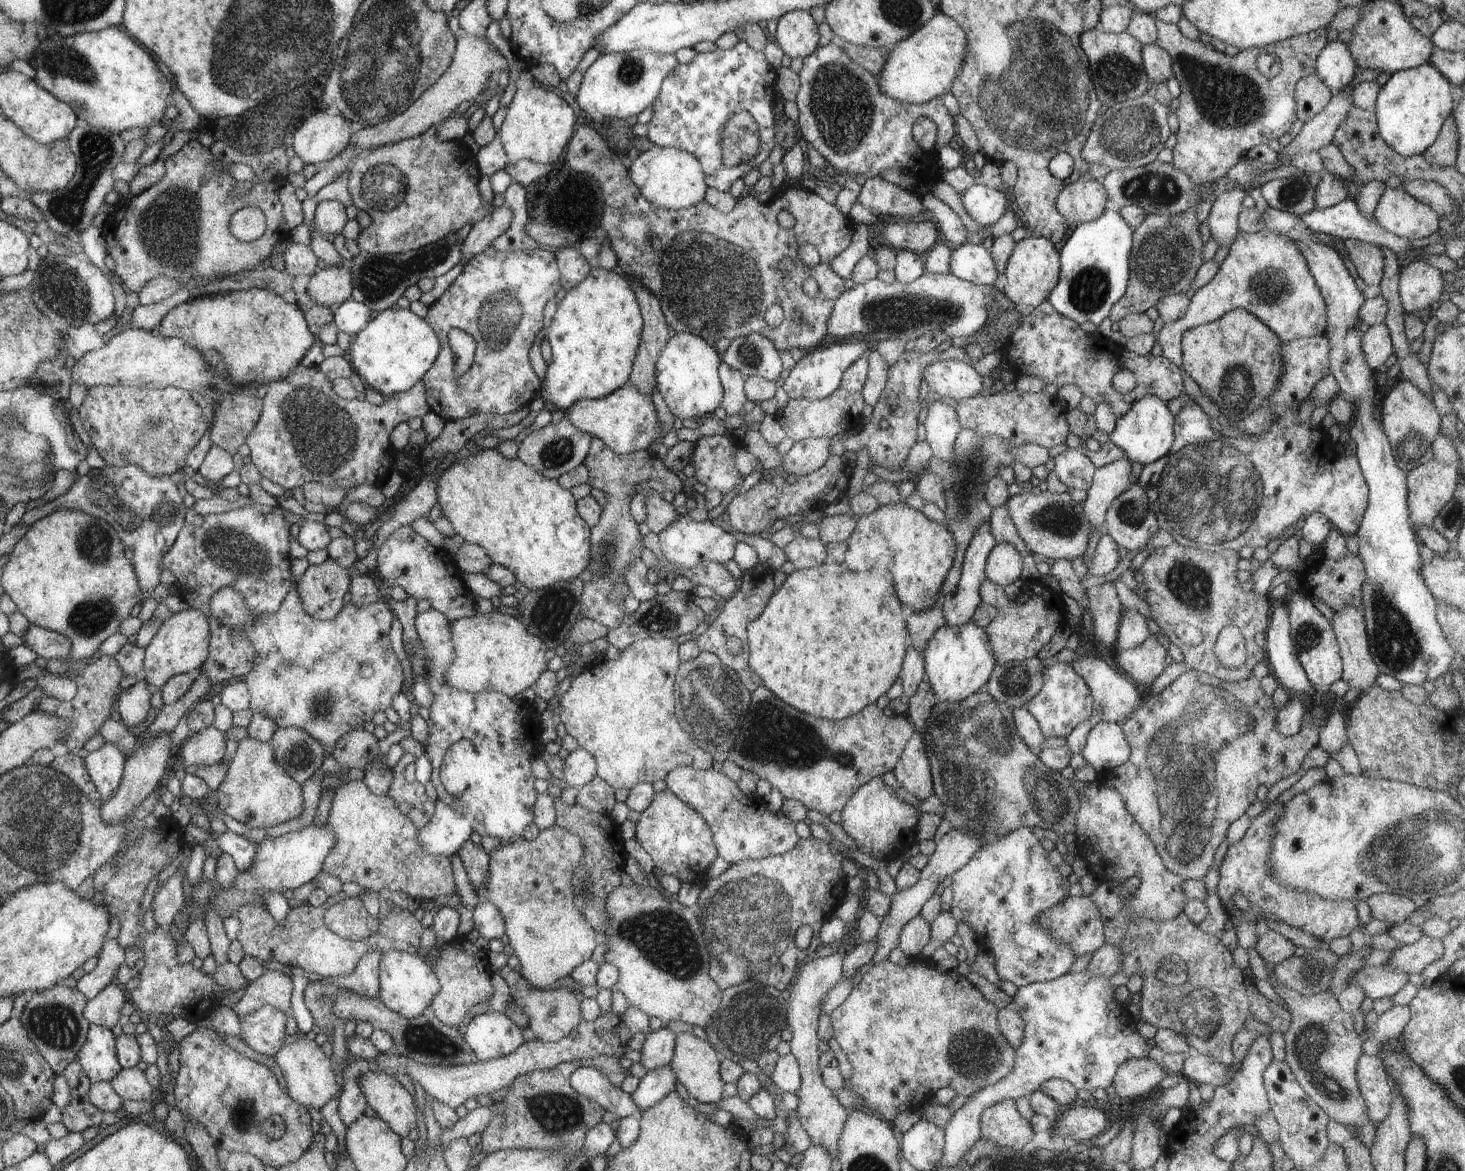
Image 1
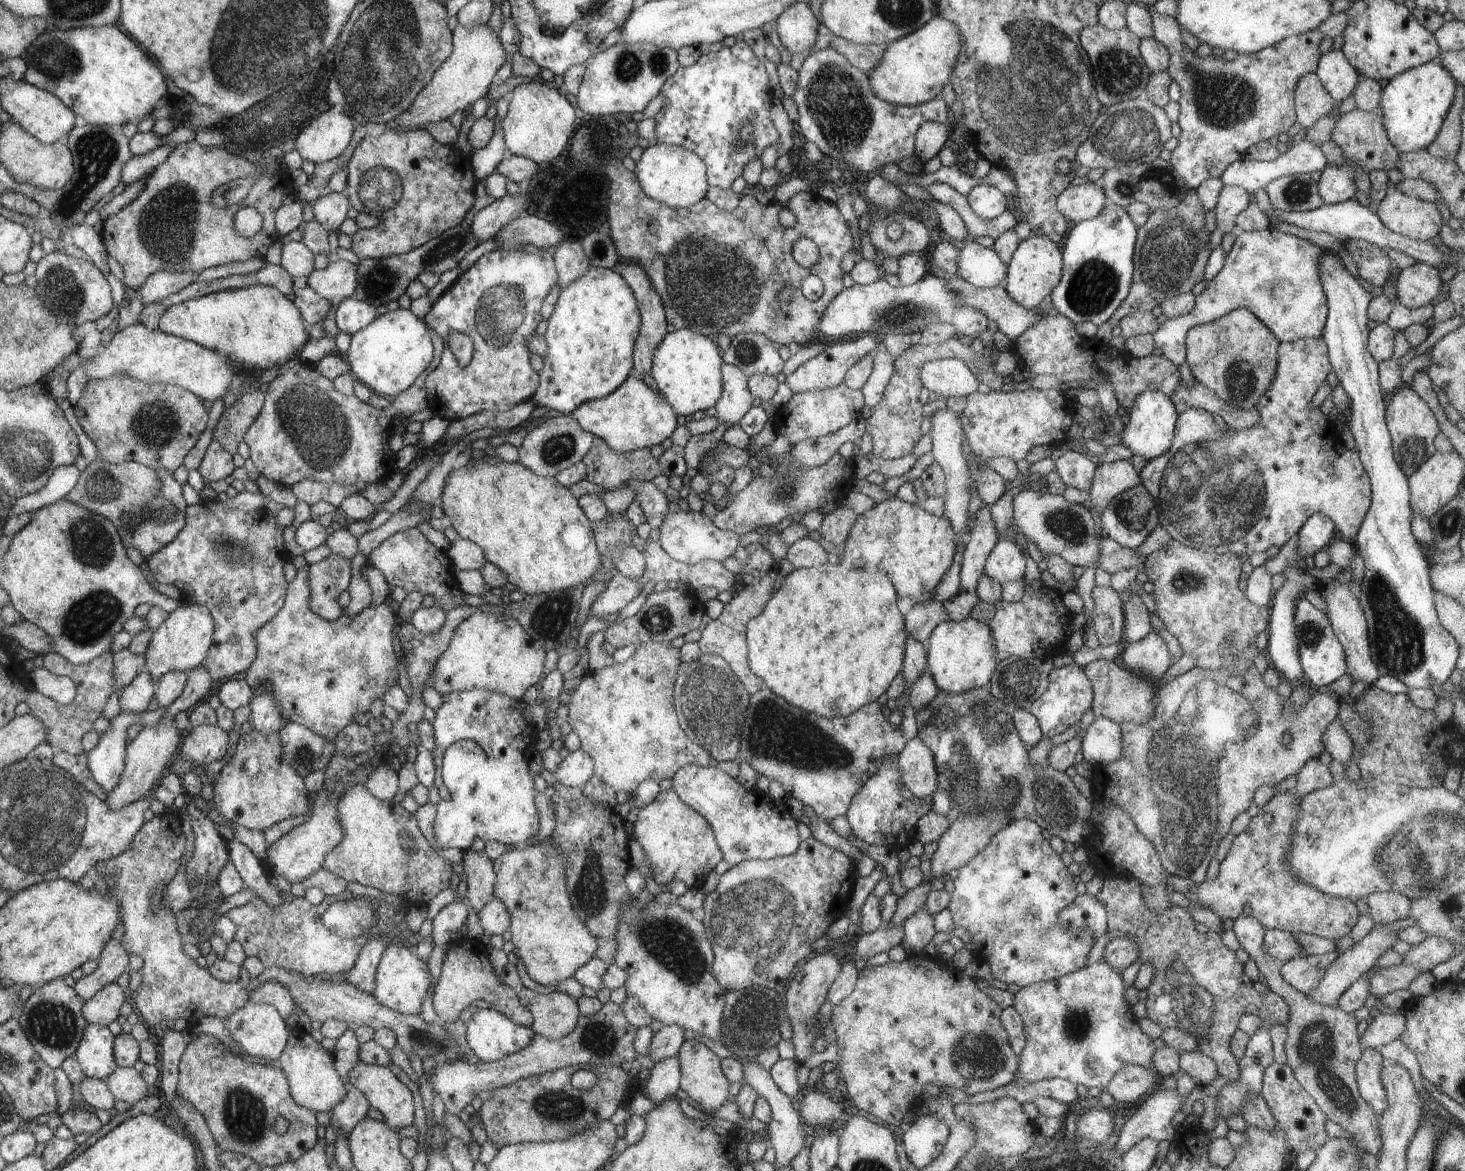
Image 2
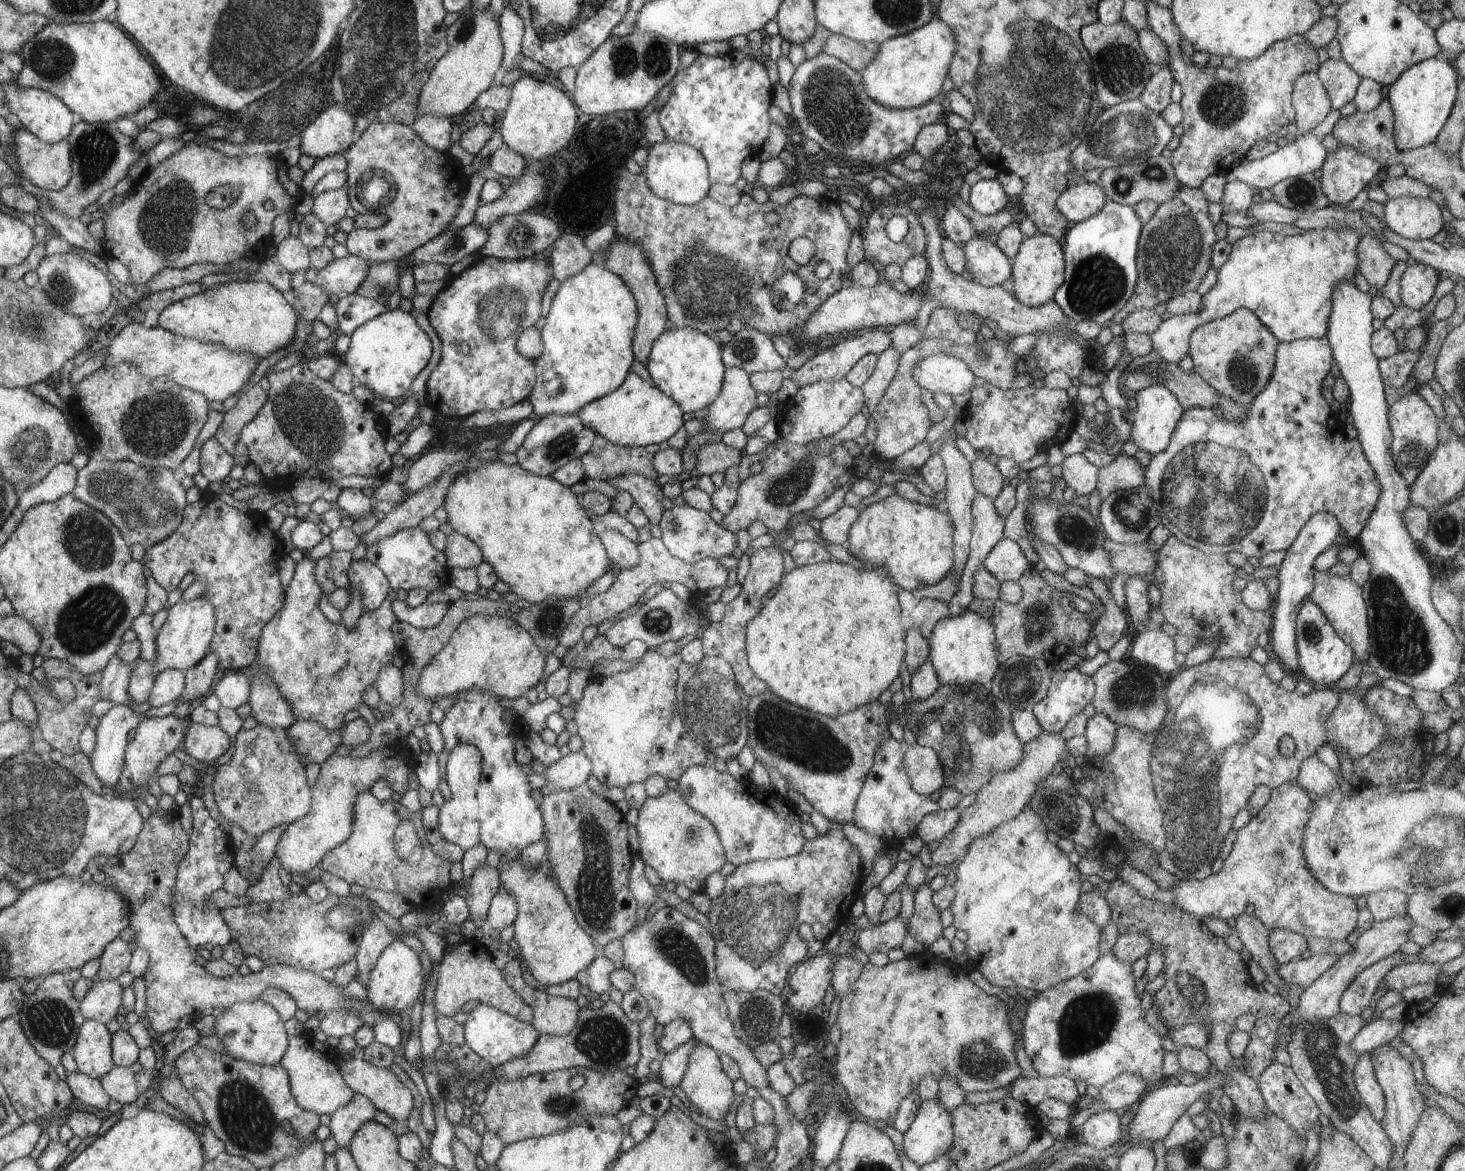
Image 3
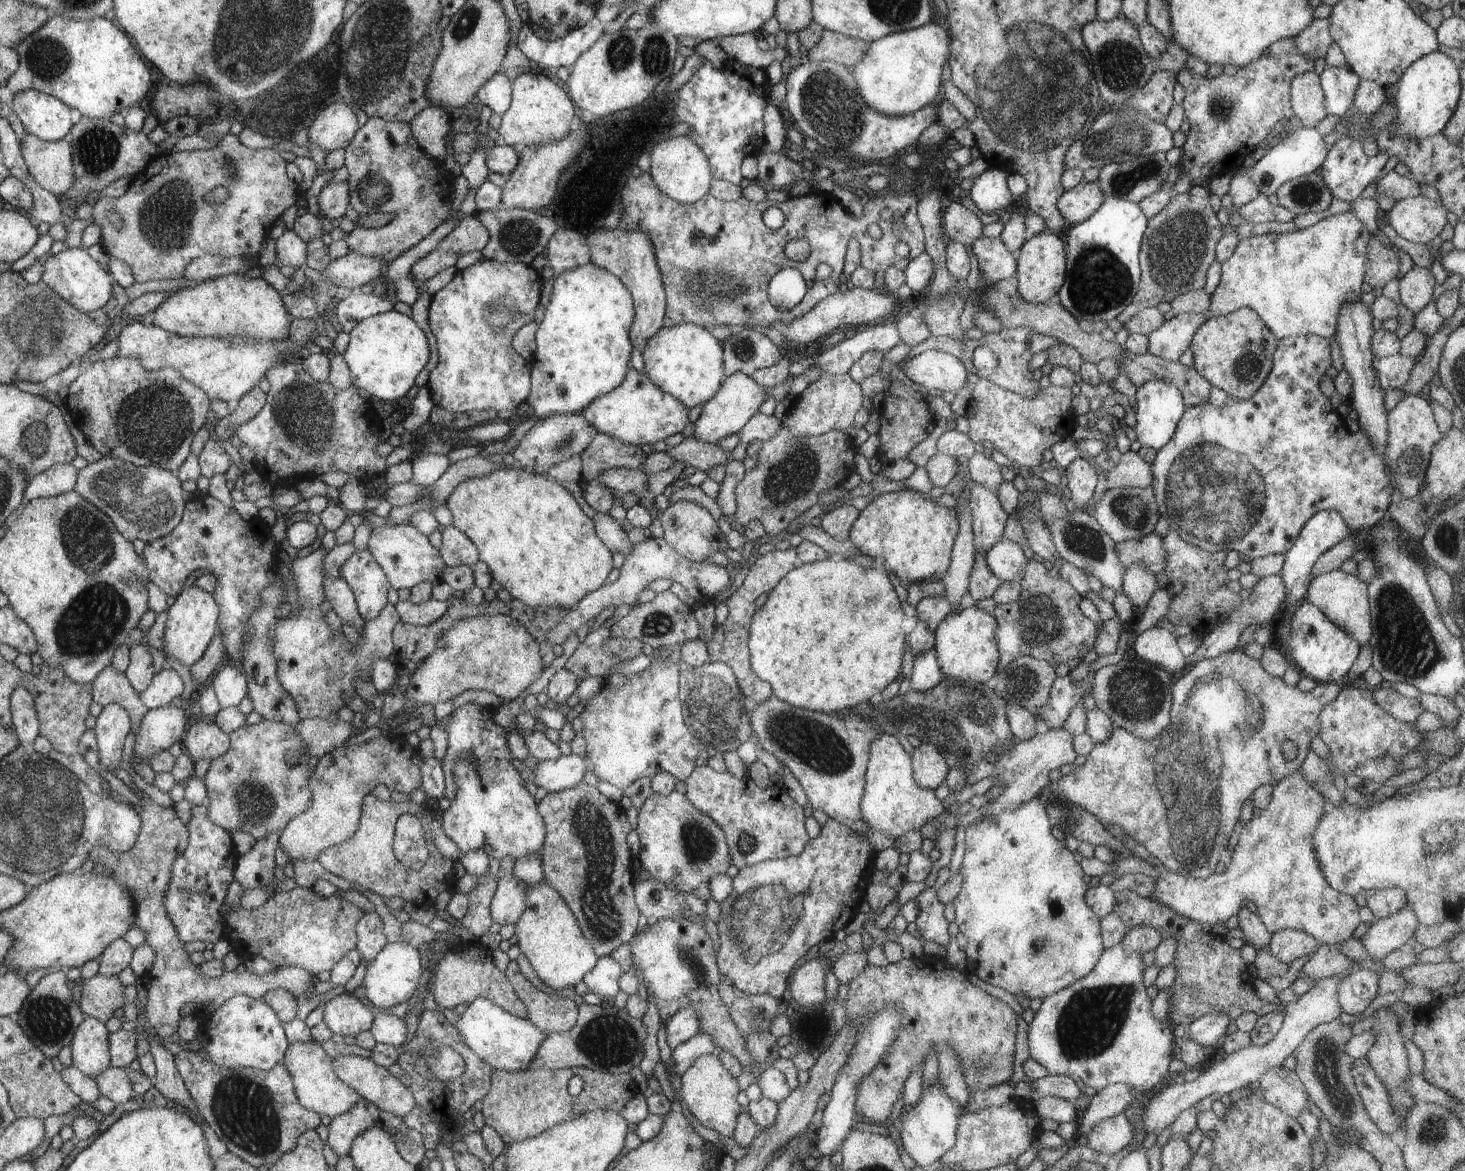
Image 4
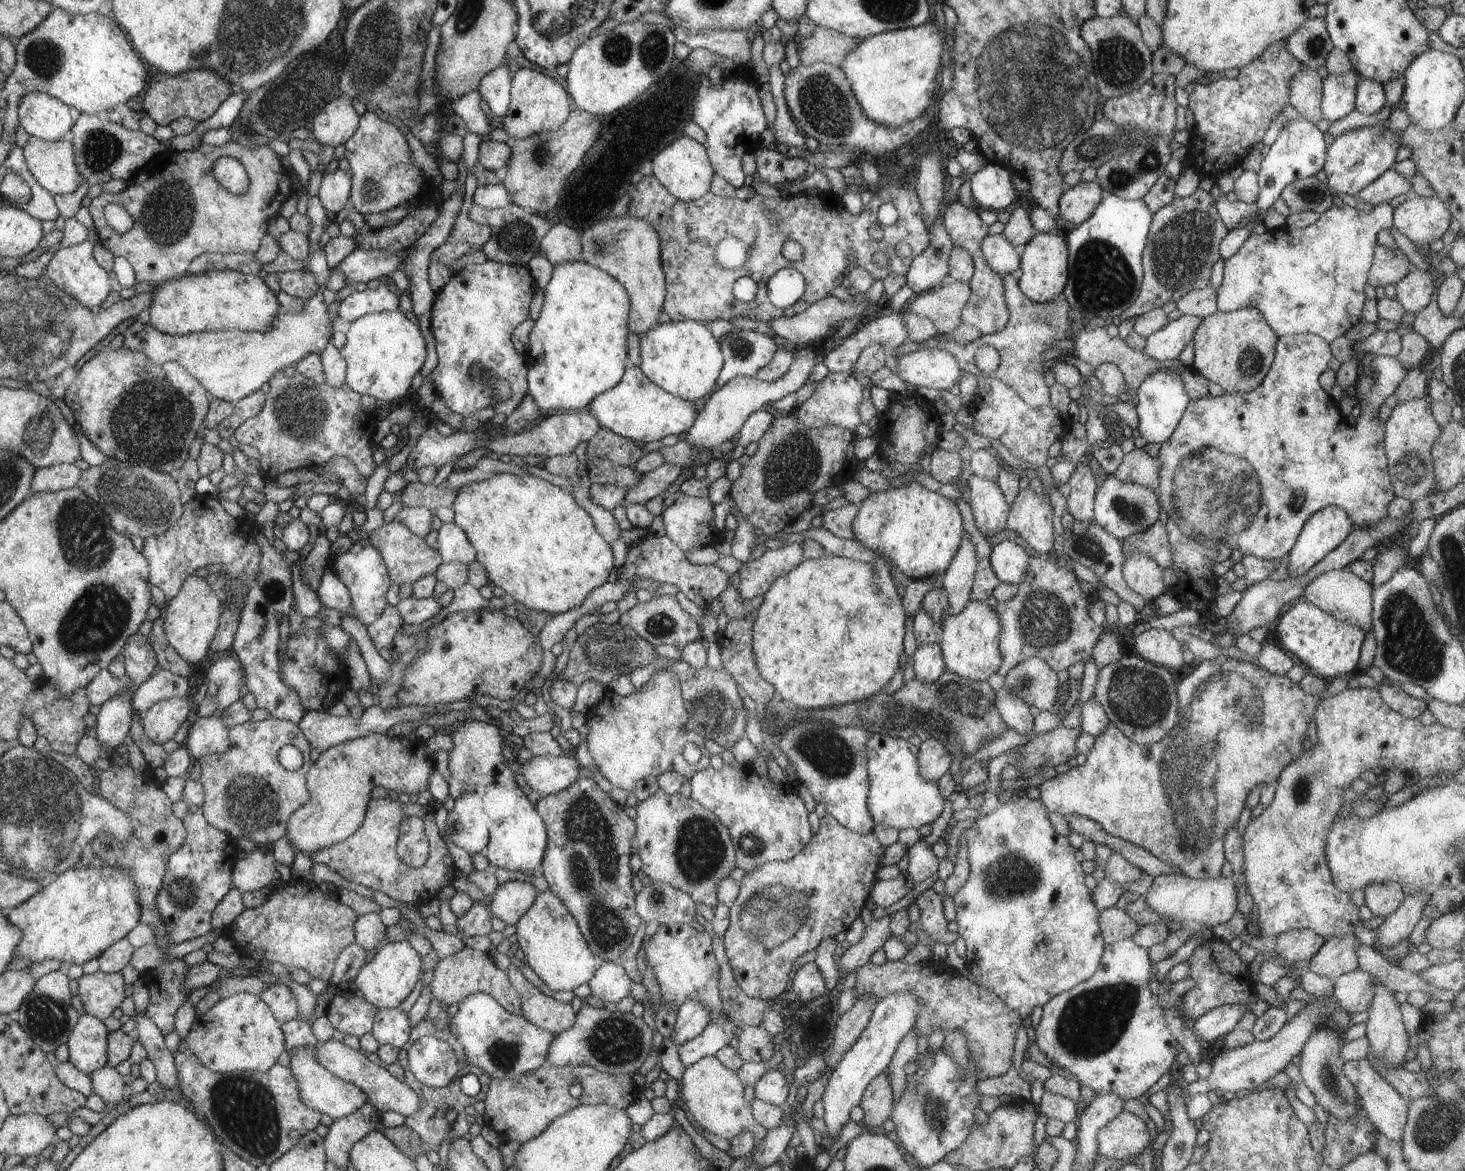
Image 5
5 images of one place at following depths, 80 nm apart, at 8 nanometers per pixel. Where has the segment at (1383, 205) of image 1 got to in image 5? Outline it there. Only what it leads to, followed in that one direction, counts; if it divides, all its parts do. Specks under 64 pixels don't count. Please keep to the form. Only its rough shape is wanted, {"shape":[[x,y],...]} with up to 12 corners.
{"shape":[[1411,195],[1393,212],[1393,226],[1416,246],[1449,230],[1449,208]]}

